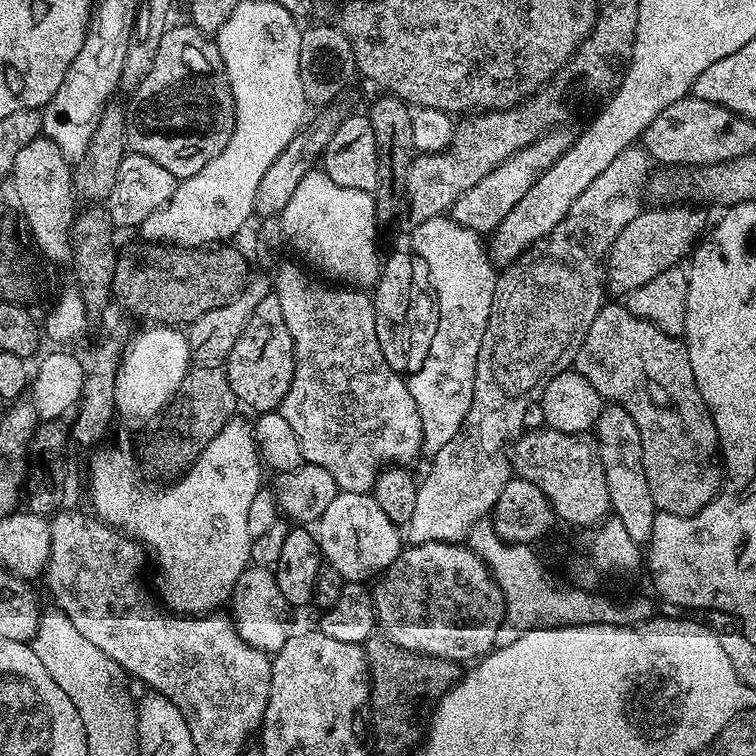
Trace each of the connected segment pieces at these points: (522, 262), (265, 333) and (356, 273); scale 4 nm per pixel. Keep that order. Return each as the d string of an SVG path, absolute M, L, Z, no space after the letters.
M633 146L622 150L614 158L614 162L610 162L610 166L606 166L606 170L602 170L602 174L598 174L598 178L594 178L594 182L590 182L590 186L586 186L586 190L582 190L582 194L578 194L578 198L574 198L574 206L570 206L566 218L562 218L562 222L558 222L558 226L554 226L554 230L550 230L550 234L542 237L538 243L533 244L528 251L522 253L513 264L507 265L499 273L496 281L496 293L492 295L490 318L486 322L486 334L482 334L482 346L478 350L478 358L476 359L474 394L470 402L470 410L461 422L458 434L454 434L454 438L450 438L450 442L446 442L434 453L431 457L432 465L429 466L428 473L425 474L424 480L422 476L419 481L418 503L414 506L414 515L410 517L410 522L406 525L406 536L407 539L409 536L409 541L412 544L425 544L426 542L459 544L467 541L468 536L472 533L472 527L491 513L492 508L498 502L498 494L502 494L502 486L506 486L506 482L510 479L510 445L521 435L522 429L525 427L523 424L524 419L528 416L528 407L531 404L533 407L539 401L540 397L544 395L544 388L550 386L550 382L554 378L558 378L558 374L569 371L575 365L578 350L582 346L582 342L586 342L586 334L590 334L590 326L594 323L594 318L606 303L608 251L614 246L618 234L622 234L626 225L634 222L634 218L642 211L643 204L640 203L644 200L644 184L646 188L653 172L654 161L649 152L642 146Z
M269 294L254 306L242 334L238 334L238 342L234 342L234 350L230 350L226 361L230 387L237 401L253 408L253 413L277 411L290 390L295 365L294 342L290 330L286 330L286 318L282 318L282 306L276 295Z
M323 170L308 172L290 195L290 200L285 208L279 212L278 219L284 239L292 244L308 260L313 260L320 268L325 268L332 276L337 276L337 281L348 286L355 286L360 290L373 287L380 277L382 256L376 253L376 198L371 192L362 190L349 190L347 186L338 186L326 175Z

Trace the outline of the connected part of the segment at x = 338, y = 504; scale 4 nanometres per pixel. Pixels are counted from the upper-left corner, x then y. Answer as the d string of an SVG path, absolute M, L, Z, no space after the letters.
M339 491L315 525L321 557L348 582L368 582L394 563L401 554L401 529L378 506L375 495Z

